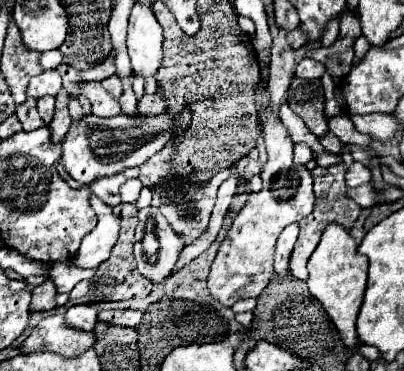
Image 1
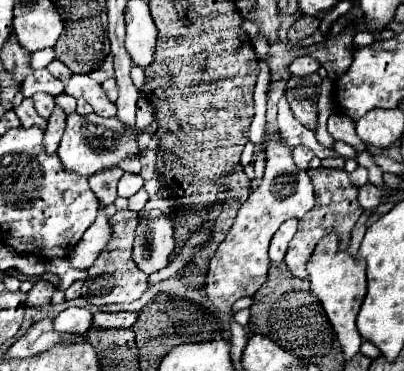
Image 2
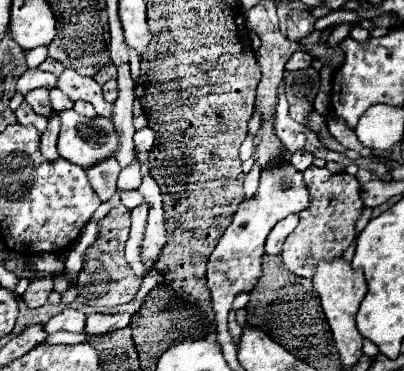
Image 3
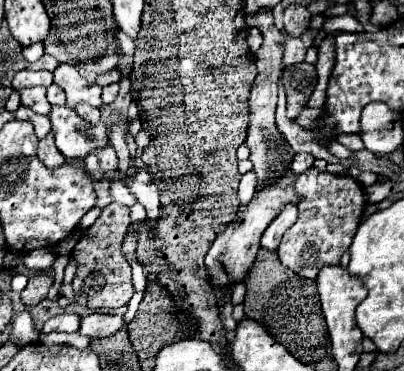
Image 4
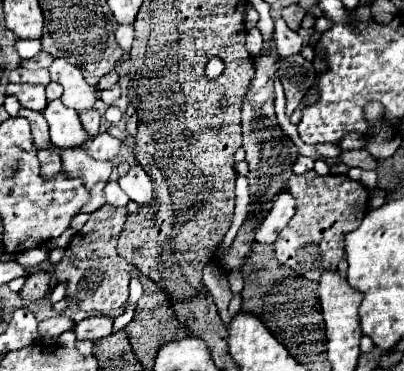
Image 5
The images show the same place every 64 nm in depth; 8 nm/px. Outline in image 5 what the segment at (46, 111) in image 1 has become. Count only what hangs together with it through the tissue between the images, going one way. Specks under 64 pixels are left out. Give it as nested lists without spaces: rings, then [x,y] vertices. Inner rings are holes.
[[[10,82],[6,86],[6,96],[16,96],[24,108],[30,108],[36,112],[42,112],[44,104],[48,104],[44,86],[40,84],[12,84]]]

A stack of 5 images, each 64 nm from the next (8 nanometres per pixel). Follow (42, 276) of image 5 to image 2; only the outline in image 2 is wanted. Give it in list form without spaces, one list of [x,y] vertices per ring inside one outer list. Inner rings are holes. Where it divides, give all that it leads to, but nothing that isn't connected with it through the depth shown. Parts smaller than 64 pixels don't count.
[[[40,280],[32,286],[32,290],[26,294],[26,304],[32,306],[32,308],[44,308],[50,304],[50,298],[52,298],[52,292],[54,292],[54,284],[52,282],[46,282],[46,280]]]

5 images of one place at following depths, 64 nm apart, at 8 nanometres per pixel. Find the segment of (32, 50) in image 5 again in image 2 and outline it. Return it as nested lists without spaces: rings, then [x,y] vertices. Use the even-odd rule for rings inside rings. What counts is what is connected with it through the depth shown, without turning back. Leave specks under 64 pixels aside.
[[[44,48],[44,50],[36,50],[32,52],[32,68],[44,68],[48,62],[52,62],[54,58],[54,50],[52,48]]]

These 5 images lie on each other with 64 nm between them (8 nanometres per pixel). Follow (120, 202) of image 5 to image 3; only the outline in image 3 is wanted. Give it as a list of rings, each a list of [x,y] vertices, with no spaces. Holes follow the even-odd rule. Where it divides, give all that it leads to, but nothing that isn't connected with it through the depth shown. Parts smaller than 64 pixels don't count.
[[[118,190],[118,194],[120,194],[122,204],[124,204],[126,208],[130,208],[130,210],[142,204],[142,198],[140,198],[138,190],[130,190],[130,192],[126,192],[126,190]]]

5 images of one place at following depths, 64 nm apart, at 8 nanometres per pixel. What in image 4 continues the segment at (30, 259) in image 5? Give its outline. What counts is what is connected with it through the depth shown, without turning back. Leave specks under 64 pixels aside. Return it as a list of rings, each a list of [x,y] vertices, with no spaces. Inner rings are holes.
[[[36,248],[28,254],[22,256],[22,262],[26,268],[32,268],[32,270],[46,270],[46,268],[52,268],[52,262],[54,262],[54,252],[48,250],[48,248]]]

